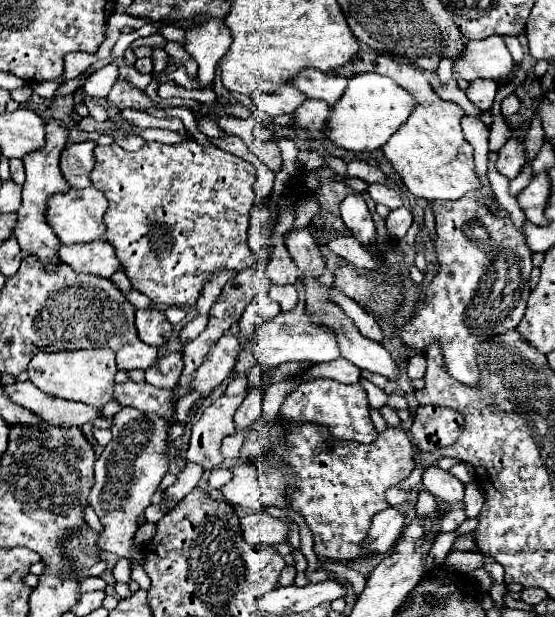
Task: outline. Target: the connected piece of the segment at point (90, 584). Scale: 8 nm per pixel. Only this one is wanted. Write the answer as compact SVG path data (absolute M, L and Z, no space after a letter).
M87 577L79 583L79 591L81 593L87 593L87 591L103 591L107 587L107 583L101 579L101 577Z

